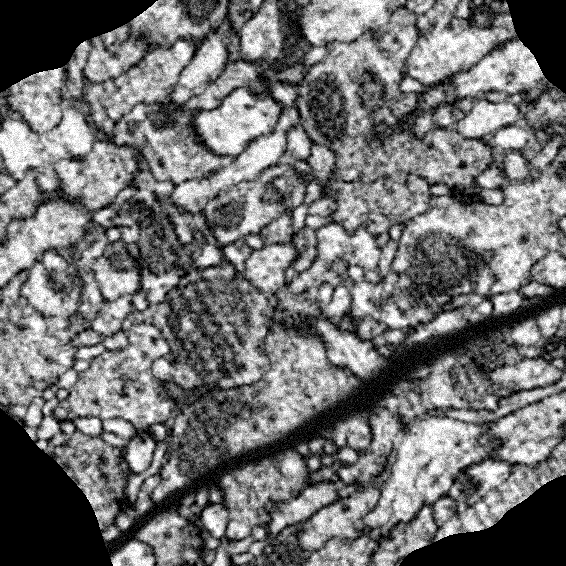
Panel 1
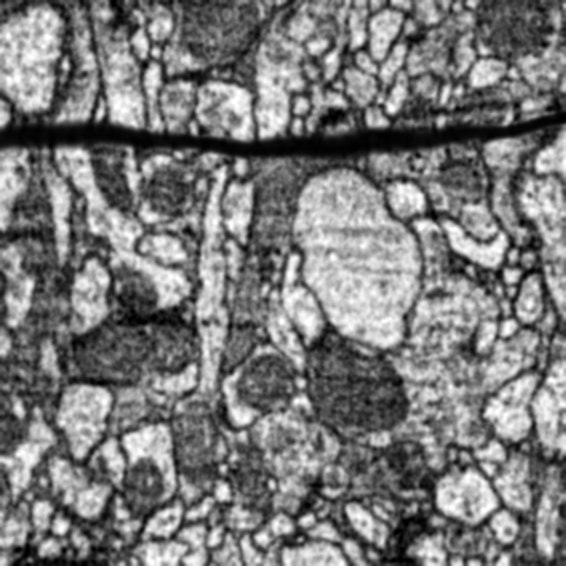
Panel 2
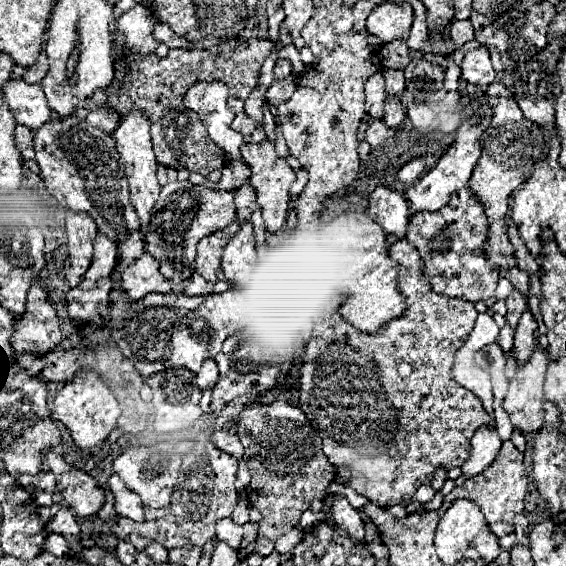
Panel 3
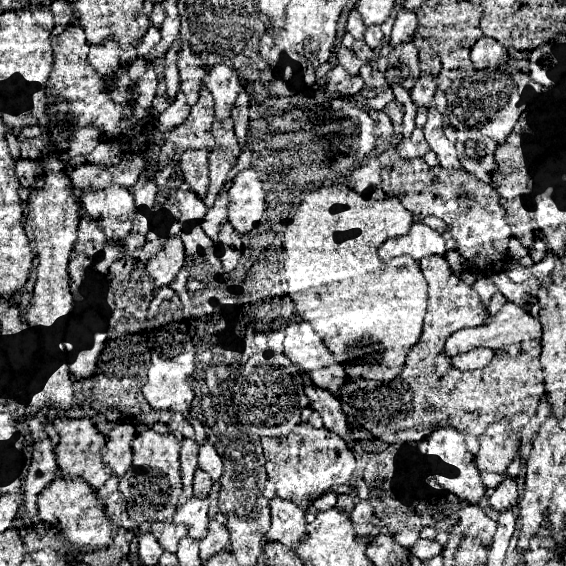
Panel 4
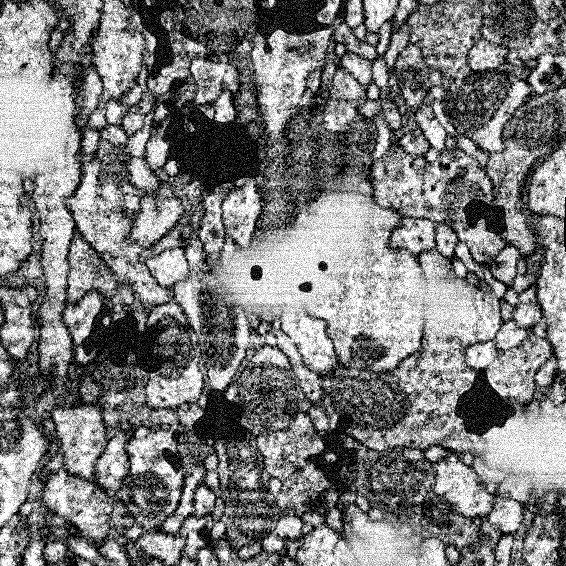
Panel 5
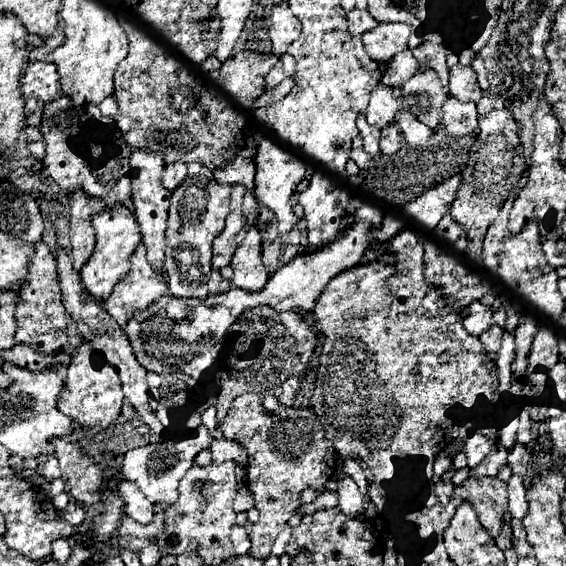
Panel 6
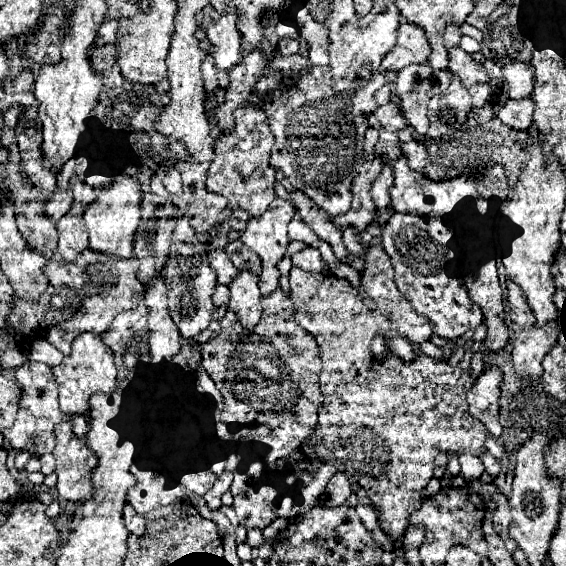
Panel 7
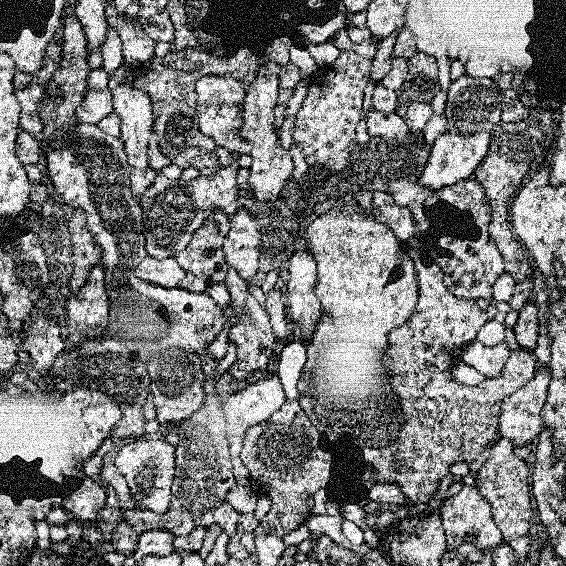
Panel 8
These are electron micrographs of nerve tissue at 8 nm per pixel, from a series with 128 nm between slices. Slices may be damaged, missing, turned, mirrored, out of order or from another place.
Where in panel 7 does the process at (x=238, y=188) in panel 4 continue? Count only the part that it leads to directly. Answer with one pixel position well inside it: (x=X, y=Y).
(x=245, y=297)

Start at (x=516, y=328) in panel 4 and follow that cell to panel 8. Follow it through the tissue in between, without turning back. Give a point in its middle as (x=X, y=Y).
(x=489, y=361)

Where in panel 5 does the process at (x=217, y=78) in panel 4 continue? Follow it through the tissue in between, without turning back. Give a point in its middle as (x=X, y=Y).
(x=225, y=111)

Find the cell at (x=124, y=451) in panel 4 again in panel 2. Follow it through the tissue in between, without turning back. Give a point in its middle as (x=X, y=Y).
(x=107, y=462)

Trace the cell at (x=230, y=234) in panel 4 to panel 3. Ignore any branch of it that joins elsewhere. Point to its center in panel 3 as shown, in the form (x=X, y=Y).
(x=256, y=362)

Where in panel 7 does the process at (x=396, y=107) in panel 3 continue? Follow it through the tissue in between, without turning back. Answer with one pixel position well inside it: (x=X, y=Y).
(x=418, y=158)

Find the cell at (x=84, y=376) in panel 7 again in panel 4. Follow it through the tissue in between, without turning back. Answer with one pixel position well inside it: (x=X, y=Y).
(x=80, y=454)

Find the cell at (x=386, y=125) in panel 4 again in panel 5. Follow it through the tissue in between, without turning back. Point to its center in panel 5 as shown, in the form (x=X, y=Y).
(x=370, y=108)

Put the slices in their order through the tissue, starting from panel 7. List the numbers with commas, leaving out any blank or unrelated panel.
7, 1, 6, 3, 8, 2, 5, 4

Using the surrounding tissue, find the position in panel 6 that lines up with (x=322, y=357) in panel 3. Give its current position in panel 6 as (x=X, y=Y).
(x=331, y=344)

